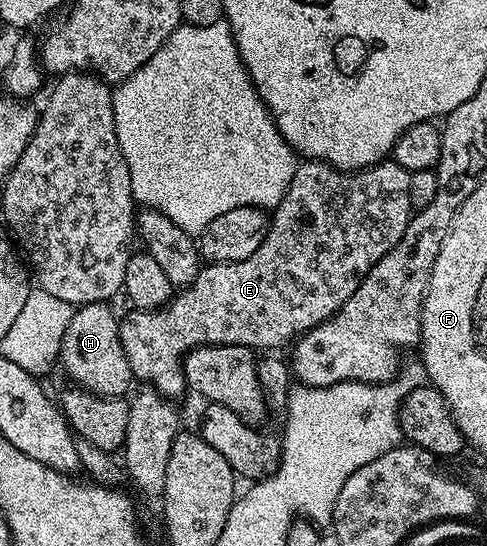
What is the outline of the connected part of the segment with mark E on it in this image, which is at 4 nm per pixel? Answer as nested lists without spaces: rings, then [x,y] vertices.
[[[393,159],[381,161],[377,165],[372,165],[370,169],[358,171],[335,169],[326,161],[300,160],[295,166],[293,183],[289,183],[289,191],[285,191],[285,199],[281,199],[281,203],[276,205],[270,214],[267,237],[261,243],[261,247],[257,247],[257,251],[253,251],[253,255],[249,255],[249,259],[204,264],[200,268],[197,279],[193,279],[191,285],[182,286],[163,308],[150,311],[131,311],[127,318],[124,316],[120,320],[119,338],[121,347],[125,351],[125,359],[129,359],[132,378],[136,382],[143,381],[139,383],[146,383],[162,397],[176,399],[175,397],[181,396],[187,389],[187,380],[183,377],[183,359],[199,345],[247,345],[252,351],[275,351],[278,350],[275,349],[278,345],[288,344],[287,346],[290,346],[304,333],[316,329],[321,322],[328,321],[351,298],[353,291],[357,291],[357,287],[365,279],[365,275],[369,275],[371,268],[381,259],[385,259],[385,255],[389,255],[389,251],[393,251],[393,247],[397,247],[401,235],[405,235],[405,227],[411,222],[413,216],[411,181],[413,181],[413,174],[405,167],[398,165]]]

